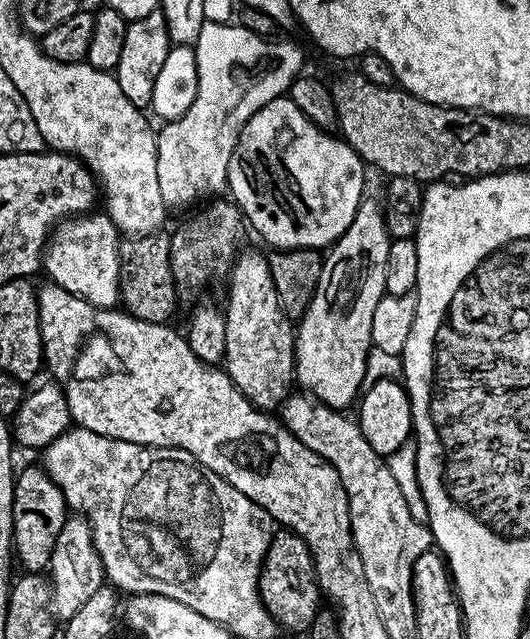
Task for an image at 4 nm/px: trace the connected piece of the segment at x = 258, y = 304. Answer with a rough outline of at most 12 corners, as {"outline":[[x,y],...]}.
{"outline":[[240,250],[225,370],[254,407],[284,406],[296,328],[267,255]]}

